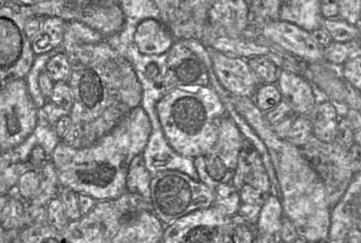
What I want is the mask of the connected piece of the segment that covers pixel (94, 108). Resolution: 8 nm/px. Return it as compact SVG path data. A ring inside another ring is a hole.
M67 22L60 46L70 64L71 73L67 84L73 93L69 113L71 123L61 141L77 149L88 147L112 130L133 108L140 106L142 86L126 58L104 41L95 44L78 41Z

